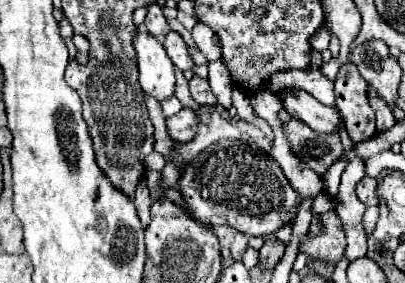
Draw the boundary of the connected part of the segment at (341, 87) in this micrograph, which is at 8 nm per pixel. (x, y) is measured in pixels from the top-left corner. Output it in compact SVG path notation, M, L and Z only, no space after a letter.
M350 62L344 64L334 80L336 108L344 118L344 126L352 142L368 140L376 134L376 120L368 104L368 82L360 76L358 68Z

